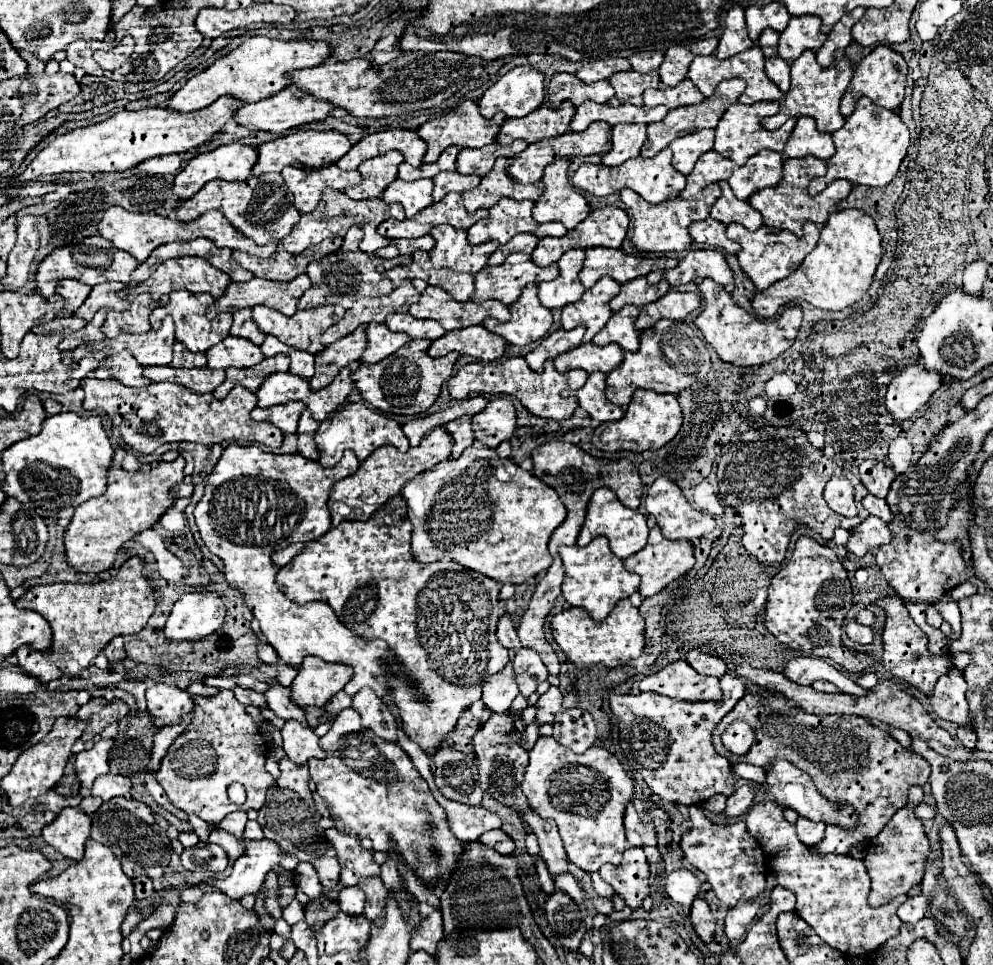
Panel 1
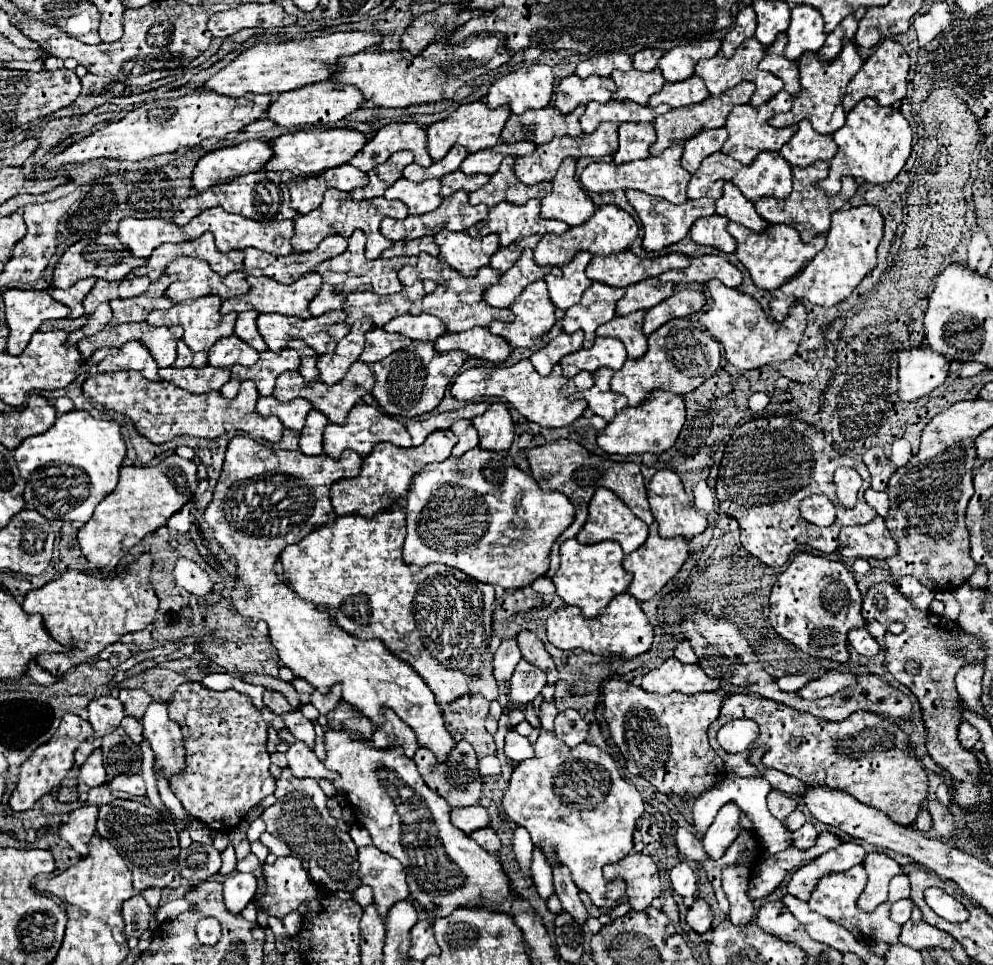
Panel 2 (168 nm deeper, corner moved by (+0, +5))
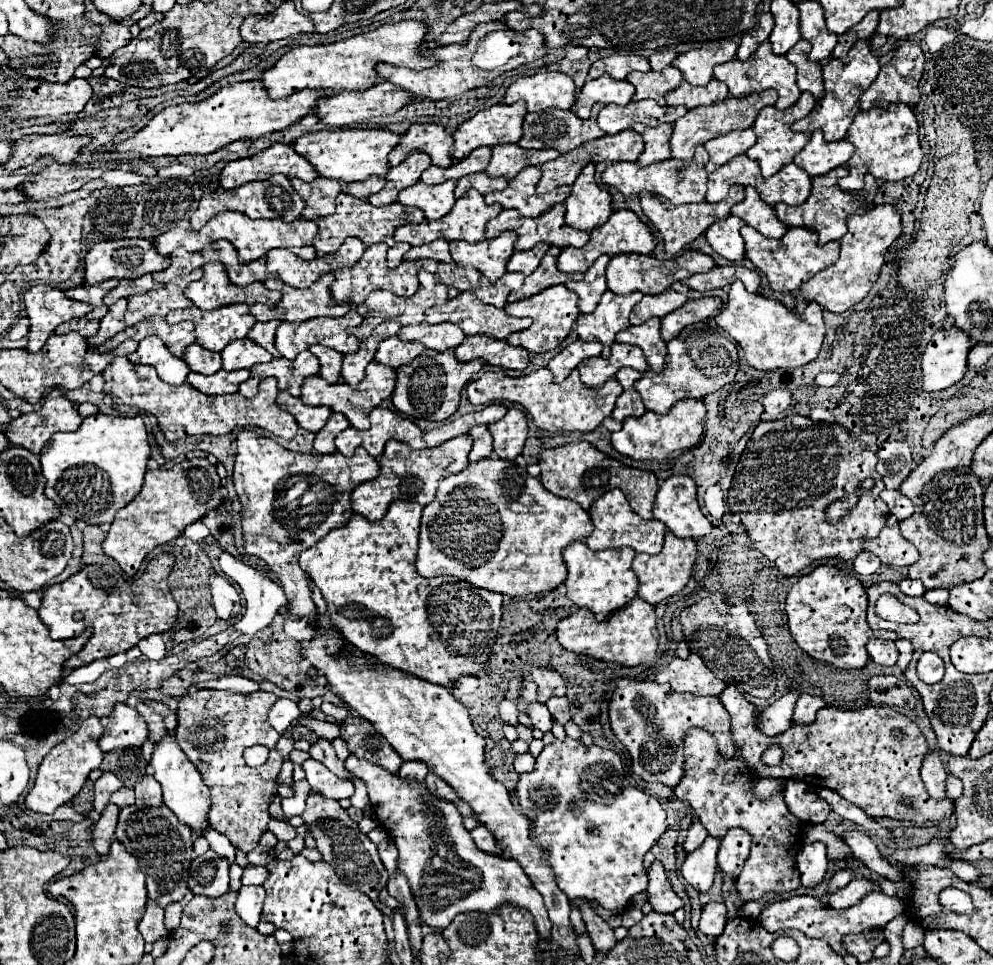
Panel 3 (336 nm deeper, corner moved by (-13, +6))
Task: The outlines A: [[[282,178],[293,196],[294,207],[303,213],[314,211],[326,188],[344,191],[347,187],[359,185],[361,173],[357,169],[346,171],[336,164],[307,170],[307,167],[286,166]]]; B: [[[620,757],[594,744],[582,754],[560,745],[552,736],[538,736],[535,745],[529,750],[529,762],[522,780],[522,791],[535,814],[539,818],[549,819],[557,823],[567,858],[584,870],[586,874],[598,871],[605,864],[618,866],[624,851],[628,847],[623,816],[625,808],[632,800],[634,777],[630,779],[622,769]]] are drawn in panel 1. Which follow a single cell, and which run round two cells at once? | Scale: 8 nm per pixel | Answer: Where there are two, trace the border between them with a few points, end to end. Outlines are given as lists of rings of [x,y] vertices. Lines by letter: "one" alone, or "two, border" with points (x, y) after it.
A: one
B: one

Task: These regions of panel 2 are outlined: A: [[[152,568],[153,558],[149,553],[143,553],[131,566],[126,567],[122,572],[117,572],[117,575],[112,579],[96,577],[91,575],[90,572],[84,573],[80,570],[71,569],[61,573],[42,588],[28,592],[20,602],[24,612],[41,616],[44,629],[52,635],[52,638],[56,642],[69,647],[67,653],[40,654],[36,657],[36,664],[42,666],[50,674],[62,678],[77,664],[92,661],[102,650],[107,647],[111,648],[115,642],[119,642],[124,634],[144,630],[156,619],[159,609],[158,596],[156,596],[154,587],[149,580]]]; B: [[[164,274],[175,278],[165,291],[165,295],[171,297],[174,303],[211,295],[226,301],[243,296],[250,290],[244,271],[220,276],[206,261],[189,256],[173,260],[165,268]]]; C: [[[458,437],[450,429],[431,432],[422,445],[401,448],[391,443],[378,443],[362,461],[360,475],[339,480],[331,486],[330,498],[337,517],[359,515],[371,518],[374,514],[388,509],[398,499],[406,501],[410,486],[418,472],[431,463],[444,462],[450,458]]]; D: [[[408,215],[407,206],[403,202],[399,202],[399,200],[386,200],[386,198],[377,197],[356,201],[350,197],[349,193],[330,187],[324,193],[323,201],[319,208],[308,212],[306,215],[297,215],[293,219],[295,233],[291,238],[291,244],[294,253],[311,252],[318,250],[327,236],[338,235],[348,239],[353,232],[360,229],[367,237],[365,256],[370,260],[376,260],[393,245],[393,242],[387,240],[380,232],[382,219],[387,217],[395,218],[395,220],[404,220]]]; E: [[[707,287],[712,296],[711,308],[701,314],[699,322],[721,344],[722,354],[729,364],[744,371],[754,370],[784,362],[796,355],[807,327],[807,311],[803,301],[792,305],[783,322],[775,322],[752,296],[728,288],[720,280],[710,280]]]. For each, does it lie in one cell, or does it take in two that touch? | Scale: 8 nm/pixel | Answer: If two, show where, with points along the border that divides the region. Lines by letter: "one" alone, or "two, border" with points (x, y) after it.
A: one
B: one
C: one
D: one
E: one

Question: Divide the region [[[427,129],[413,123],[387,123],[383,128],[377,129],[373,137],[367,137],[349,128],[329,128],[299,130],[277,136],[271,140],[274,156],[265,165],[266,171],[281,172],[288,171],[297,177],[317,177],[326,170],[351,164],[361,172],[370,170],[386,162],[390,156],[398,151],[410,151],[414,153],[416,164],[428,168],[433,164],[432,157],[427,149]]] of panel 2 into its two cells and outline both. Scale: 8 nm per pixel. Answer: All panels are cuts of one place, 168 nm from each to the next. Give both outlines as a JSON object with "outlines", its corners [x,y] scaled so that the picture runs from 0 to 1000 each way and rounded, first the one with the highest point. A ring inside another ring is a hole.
{"outlines":[[[[390,127],[378,136],[364,158],[351,166],[351,170],[370,179],[389,168],[398,158],[413,156],[417,159],[419,170],[431,174],[436,167],[430,148],[429,133],[416,127]]],[[[331,133],[311,135],[301,135],[279,141],[273,145],[276,162],[267,171],[268,177],[283,178],[290,177],[299,183],[319,183],[328,176],[350,170],[351,166],[356,164],[358,160],[364,158],[365,152],[372,146],[372,142],[351,133]]]]}

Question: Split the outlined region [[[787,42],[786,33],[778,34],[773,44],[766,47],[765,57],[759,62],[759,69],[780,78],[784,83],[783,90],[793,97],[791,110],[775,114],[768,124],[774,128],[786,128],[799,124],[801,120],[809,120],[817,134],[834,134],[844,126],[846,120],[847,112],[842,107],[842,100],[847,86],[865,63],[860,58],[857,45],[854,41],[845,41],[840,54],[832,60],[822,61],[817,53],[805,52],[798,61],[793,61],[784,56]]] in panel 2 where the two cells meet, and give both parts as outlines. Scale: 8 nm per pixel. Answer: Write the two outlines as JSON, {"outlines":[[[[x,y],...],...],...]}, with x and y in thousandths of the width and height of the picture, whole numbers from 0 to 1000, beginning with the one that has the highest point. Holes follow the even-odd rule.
{"outlines":[[[[792,34],[783,35],[778,46],[771,49],[770,59],[764,64],[764,72],[785,81],[790,86],[789,93],[802,101],[807,93],[805,69],[803,63],[794,62],[790,58],[793,44]]],[[[851,42],[846,56],[838,62],[828,63],[821,54],[811,54],[803,63],[807,93],[799,101],[796,115],[780,118],[773,128],[779,133],[792,133],[803,130],[807,124],[815,124],[823,139],[837,140],[850,131],[853,116],[848,111],[848,104],[853,89],[860,78],[866,74],[871,63],[866,60],[864,49],[860,42]]]]}

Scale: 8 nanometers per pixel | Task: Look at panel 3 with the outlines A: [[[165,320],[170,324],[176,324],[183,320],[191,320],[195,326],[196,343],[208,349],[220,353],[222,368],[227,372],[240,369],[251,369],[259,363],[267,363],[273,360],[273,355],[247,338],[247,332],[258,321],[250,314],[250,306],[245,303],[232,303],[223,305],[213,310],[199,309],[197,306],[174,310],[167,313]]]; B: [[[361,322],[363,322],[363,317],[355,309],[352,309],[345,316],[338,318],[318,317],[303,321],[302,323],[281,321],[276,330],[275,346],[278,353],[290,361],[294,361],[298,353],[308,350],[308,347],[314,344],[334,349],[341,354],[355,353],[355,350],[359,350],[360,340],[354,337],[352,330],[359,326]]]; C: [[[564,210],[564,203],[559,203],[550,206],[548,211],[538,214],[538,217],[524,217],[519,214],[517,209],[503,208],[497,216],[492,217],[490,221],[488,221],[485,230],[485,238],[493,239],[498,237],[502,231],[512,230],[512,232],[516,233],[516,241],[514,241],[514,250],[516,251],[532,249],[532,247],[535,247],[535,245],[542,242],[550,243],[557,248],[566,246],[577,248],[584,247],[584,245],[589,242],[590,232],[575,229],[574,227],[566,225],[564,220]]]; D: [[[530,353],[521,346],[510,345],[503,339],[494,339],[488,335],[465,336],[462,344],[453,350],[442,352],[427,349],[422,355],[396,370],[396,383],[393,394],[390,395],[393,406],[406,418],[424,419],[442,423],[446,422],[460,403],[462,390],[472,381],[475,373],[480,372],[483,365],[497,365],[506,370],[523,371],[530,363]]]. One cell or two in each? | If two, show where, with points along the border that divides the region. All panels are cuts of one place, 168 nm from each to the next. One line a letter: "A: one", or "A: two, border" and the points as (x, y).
A: two, border (246, 337), (235, 338), (220, 352)
B: one
C: one
D: two, border (453, 350), (453, 354), (459, 360), (466, 361), (472, 358), (482, 358), (486, 362)

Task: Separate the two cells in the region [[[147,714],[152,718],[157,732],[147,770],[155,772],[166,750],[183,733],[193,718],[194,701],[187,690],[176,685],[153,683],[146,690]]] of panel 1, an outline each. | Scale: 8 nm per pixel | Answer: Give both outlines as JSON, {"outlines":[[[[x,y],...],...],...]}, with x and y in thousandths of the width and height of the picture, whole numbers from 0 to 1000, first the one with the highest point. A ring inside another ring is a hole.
{"outlines":[[[[154,708],[147,715],[148,740],[153,744],[157,755],[177,749],[187,739],[194,737],[195,726],[188,715],[177,710]]],[[[191,737],[183,742],[179,748],[158,755],[153,775],[152,791],[149,793],[148,798],[156,800],[160,797],[161,789],[165,785],[167,777],[176,768],[177,763],[184,760],[191,751],[193,744],[194,737]]]]}

